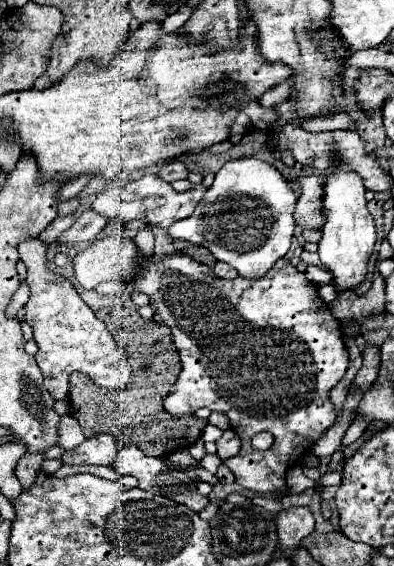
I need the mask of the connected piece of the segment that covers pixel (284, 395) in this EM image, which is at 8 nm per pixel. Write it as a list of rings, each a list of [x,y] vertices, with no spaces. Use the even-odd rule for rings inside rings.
[[[143,251],[137,253],[139,255],[139,275],[133,279],[133,287],[135,291],[141,291],[145,295],[149,295],[149,305],[153,307],[155,315],[153,319],[161,325],[167,325],[171,329],[171,337],[173,337],[173,343],[179,351],[179,357],[181,357],[181,373],[179,373],[179,379],[175,381],[175,385],[171,387],[169,395],[163,399],[163,409],[175,417],[179,415],[189,415],[189,413],[195,413],[199,407],[207,407],[211,411],[221,411],[225,413],[229,419],[231,419],[231,429],[235,429],[235,433],[239,433],[241,441],[243,441],[243,447],[239,451],[239,455],[223,461],[235,475],[237,483],[243,487],[243,489],[249,489],[249,491],[257,491],[257,493],[275,493],[275,491],[283,491],[285,489],[285,473],[289,467],[293,467],[295,463],[299,463],[303,459],[303,455],[311,449],[311,445],[335,423],[337,419],[337,413],[335,413],[335,407],[331,403],[331,397],[329,397],[329,391],[339,383],[339,379],[345,375],[347,367],[349,367],[349,353],[347,353],[347,347],[345,347],[345,341],[343,341],[343,327],[341,323],[331,315],[329,307],[319,299],[317,295],[317,287],[311,285],[285,257],[283,261],[277,261],[275,263],[275,269],[271,269],[271,273],[267,277],[263,277],[263,281],[247,281],[245,277],[237,277],[237,279],[219,279],[211,267],[187,257],[187,255],[181,255],[181,253],[175,253],[175,255],[167,255],[163,259],[155,259],[155,253],[153,255],[147,255]],[[261,431],[269,431],[275,441],[273,441],[273,447],[269,451],[257,451],[251,447],[251,439],[261,433]]]

